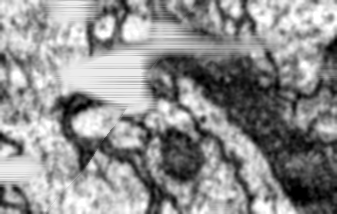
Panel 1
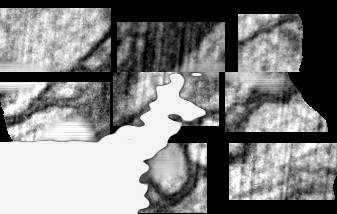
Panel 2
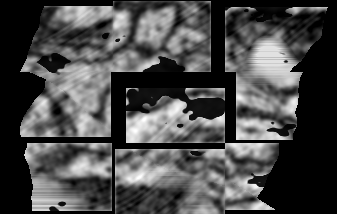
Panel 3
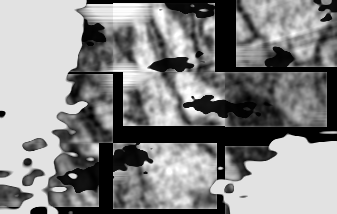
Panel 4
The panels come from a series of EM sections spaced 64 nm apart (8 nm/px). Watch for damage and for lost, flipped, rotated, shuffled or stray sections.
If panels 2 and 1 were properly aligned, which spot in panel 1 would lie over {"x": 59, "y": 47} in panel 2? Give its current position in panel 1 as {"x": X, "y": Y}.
{"x": 267, "y": 6}

